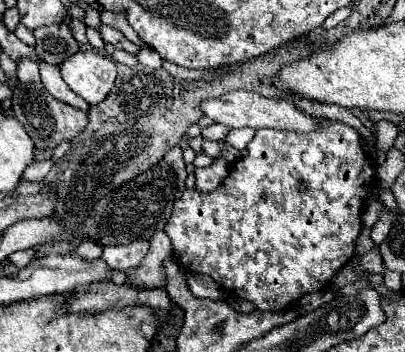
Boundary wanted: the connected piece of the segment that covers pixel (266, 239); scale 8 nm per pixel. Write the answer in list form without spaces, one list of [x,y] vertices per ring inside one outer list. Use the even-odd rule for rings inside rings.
[[[335,121],[335,123],[323,125],[319,131],[313,131],[313,133],[307,133],[307,135],[305,133],[299,135],[299,133],[291,133],[291,131],[277,131],[277,129],[259,129],[259,131],[255,131],[253,141],[247,145],[245,157],[241,157],[239,161],[235,161],[231,165],[229,175],[225,177],[225,181],[215,191],[201,193],[195,187],[185,189],[181,199],[175,201],[173,215],[165,225],[165,233],[171,239],[173,255],[177,257],[177,261],[181,263],[181,267],[185,271],[203,273],[203,275],[213,277],[215,281],[219,281],[219,285],[223,285],[223,289],[231,291],[233,295],[237,295],[245,301],[251,301],[261,311],[281,311],[289,303],[301,299],[303,295],[323,290],[324,288],[321,287],[329,285],[333,275],[353,259],[355,241],[361,233],[361,211],[363,211],[367,195],[371,193],[373,187],[375,187],[375,165],[363,153],[361,137],[357,135],[357,131],[353,127]],[[301,183],[307,185],[307,189],[299,189]]]

